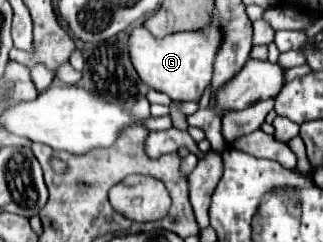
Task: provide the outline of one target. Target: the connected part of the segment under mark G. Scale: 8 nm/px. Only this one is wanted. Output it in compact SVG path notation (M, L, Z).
M213 19L213 23L201 31L173 33L165 35L163 39L155 39L145 27L135 27L129 35L129 57L147 87L167 93L173 101L193 101L199 99L205 87L211 83L213 59L219 45L221 31L217 19Z

